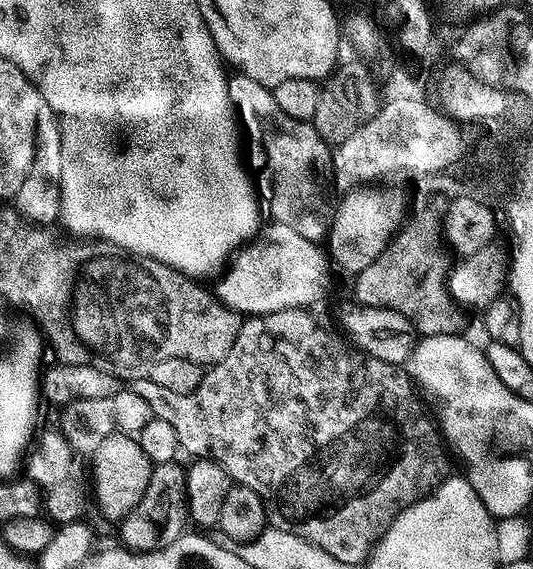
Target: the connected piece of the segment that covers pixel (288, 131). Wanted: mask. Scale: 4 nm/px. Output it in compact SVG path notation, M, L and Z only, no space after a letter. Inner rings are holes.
M235 72L227 78L227 95L232 106L247 121L247 126L259 137L263 145L263 167L257 174L257 194L262 205L272 215L274 221L287 224L301 236L311 242L318 243L326 239L329 233L329 206L327 210L327 184L329 188L329 163L332 151L326 142L314 130L310 121L299 121L282 113L275 103L274 93L268 87L257 84L257 80L249 80L249 76Z

